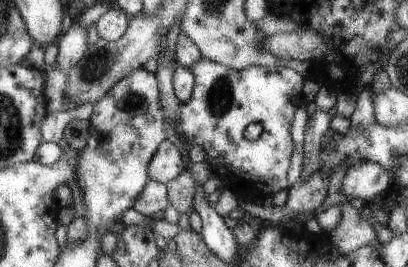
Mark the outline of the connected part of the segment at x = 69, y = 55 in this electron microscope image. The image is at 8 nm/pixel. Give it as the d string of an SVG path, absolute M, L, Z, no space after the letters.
M76 22L71 25L65 35L56 39L56 67L60 67L60 69L66 72L84 57L84 53L88 51L89 46L87 33L88 30L79 22Z

